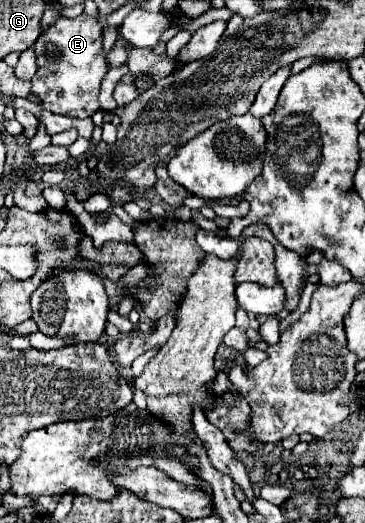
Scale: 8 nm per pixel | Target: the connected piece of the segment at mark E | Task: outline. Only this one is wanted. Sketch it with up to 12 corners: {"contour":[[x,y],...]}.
{"contour":[[106,18],[56,20],[34,44],[32,92],[90,118],[108,72]]}

